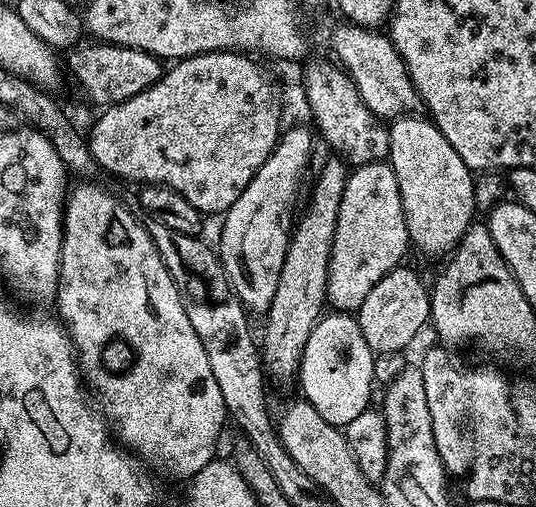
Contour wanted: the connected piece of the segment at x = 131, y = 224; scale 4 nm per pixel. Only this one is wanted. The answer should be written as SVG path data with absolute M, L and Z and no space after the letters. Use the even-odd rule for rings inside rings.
M78 182L74 188L69 189L66 198L66 207L62 214L62 261L58 271L58 304L57 315L61 323L70 334L70 340L74 344L76 359L85 383L92 389L93 395L102 399L101 407L104 415L116 437L119 445L125 446L135 456L141 458L151 469L159 468L162 472L175 472L178 476L189 478L194 476L208 462L215 459L214 447L218 444L218 439L222 436L222 427L228 424L228 413L224 394L220 394L220 386L216 386L216 378L212 374L212 365L208 362L208 354L204 354L204 342L192 330L192 322L188 322L188 314L182 305L182 296L178 293L178 288L172 282L172 274L164 266L164 262L158 253L158 247L152 242L152 238L146 233L146 225L140 219L137 220L112 193L100 185L98 182ZM118 344L127 344L130 347L130 361L123 368L114 369L114 351Z

